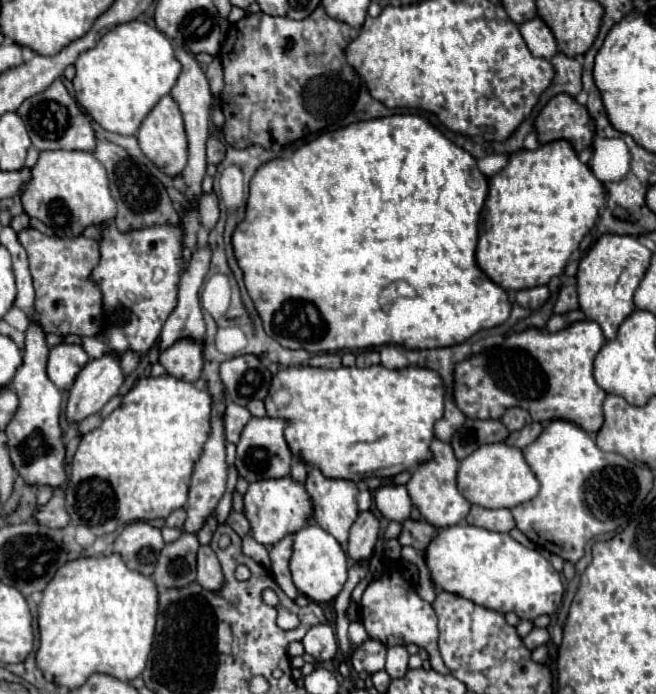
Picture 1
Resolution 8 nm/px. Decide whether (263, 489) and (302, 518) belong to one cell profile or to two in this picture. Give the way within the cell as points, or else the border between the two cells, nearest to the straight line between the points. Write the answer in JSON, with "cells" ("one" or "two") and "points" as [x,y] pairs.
{"cells":"one","points":[[268,484],[298,509]]}

